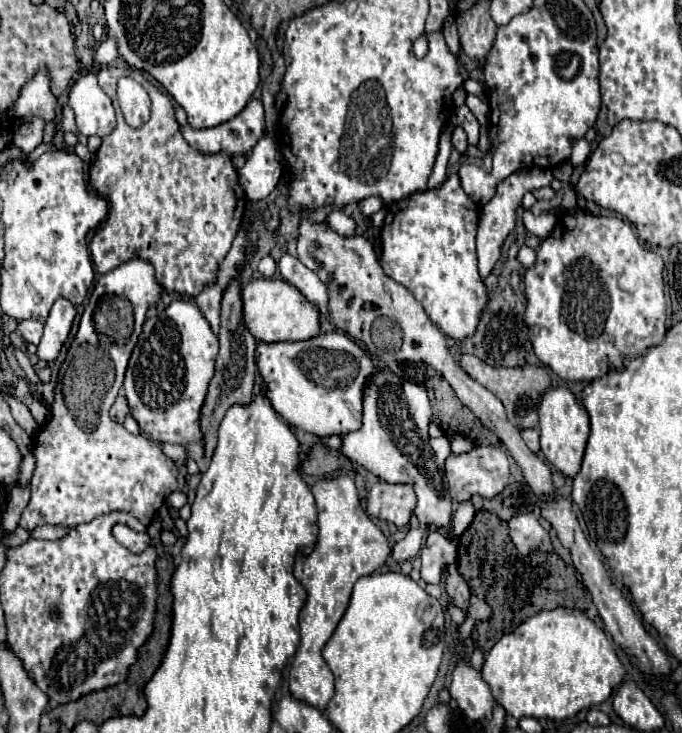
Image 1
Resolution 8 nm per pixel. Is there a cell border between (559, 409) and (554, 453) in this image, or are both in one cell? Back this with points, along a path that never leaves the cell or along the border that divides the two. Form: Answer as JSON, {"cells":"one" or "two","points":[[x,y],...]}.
{"cells":"one","points":[[563,432],[553,451]]}

